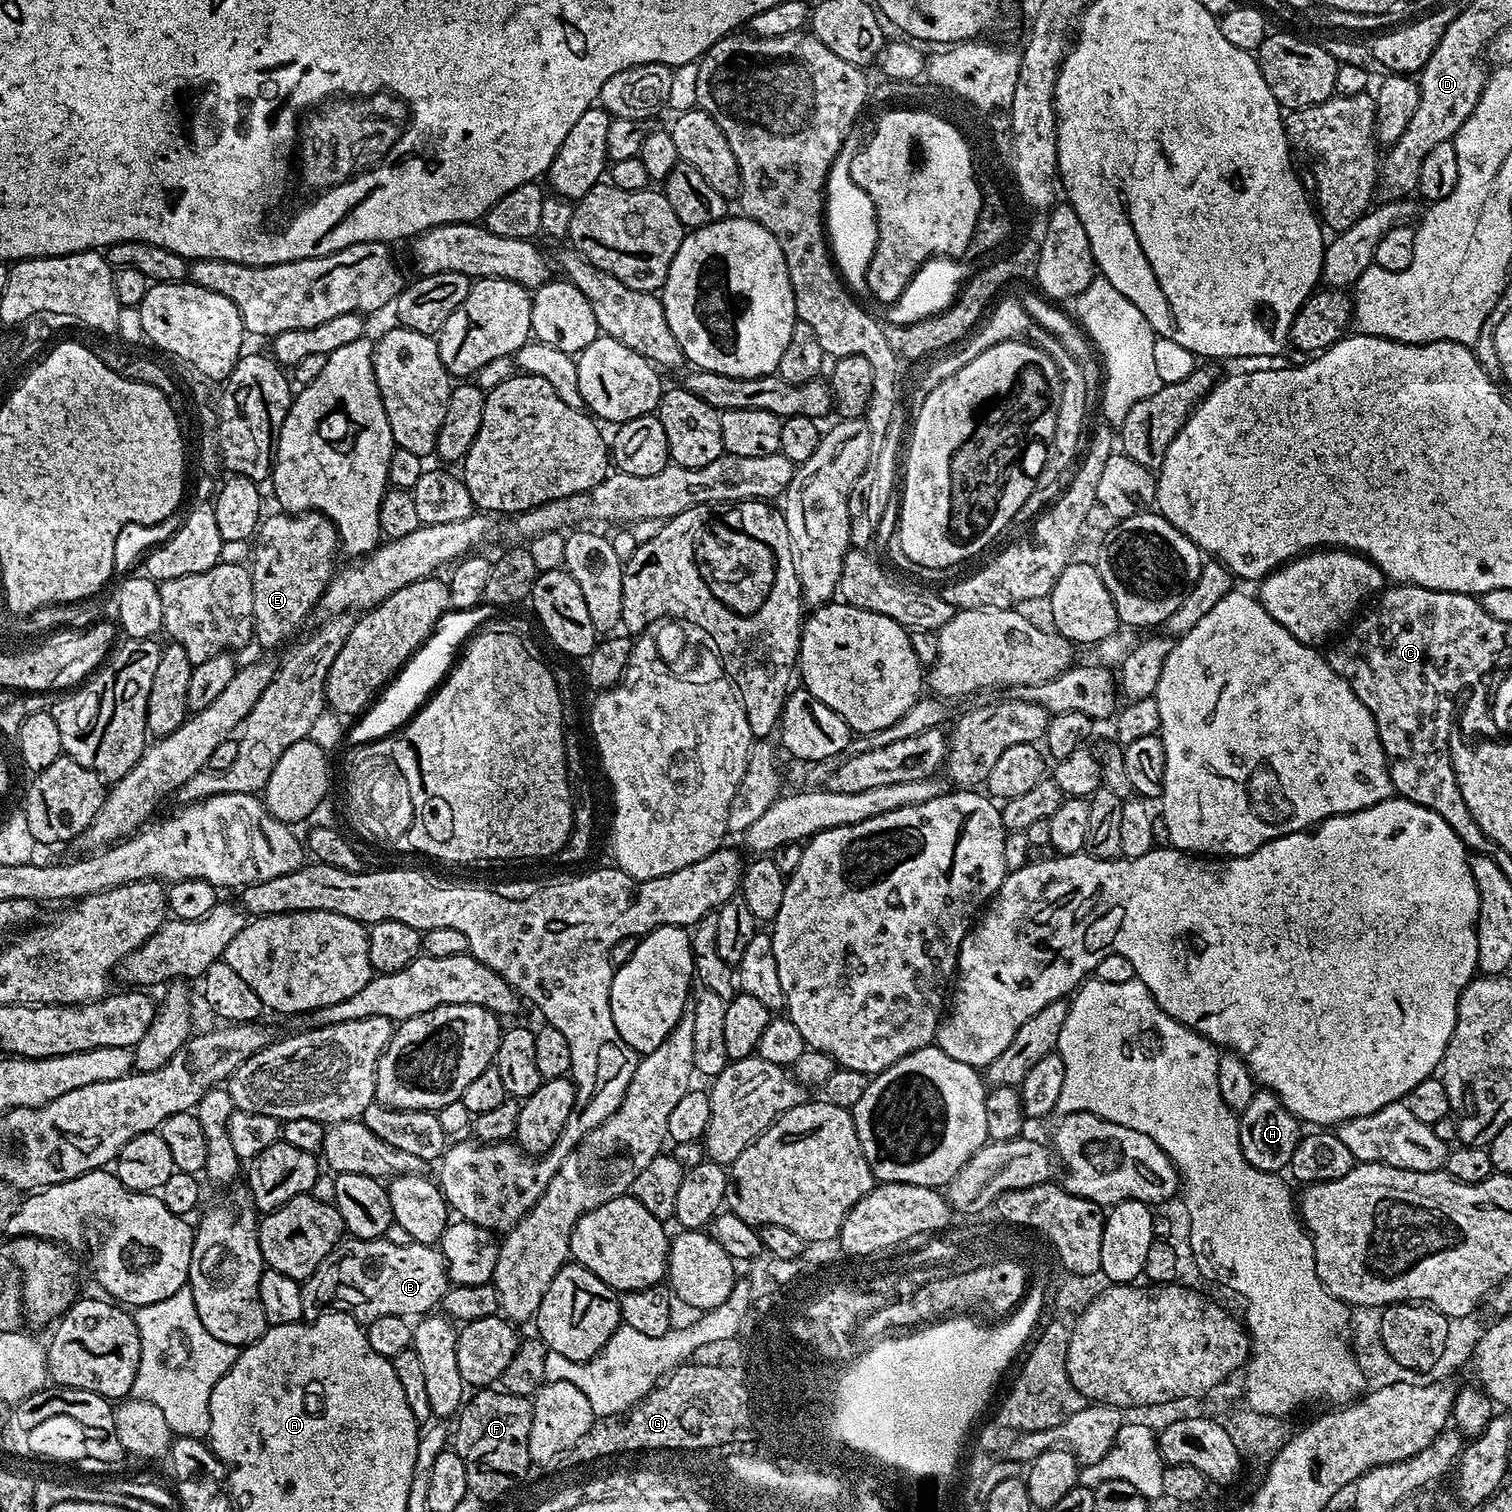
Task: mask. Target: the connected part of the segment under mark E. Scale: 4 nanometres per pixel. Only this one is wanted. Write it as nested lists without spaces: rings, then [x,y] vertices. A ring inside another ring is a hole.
[[[297,512],[295,514],[279,514],[280,516],[265,515],[261,519],[260,526],[256,530],[254,543],[250,548],[250,571],[252,574],[252,589],[254,590],[254,618],[252,619],[252,630],[254,633],[255,643],[261,644],[264,648],[276,648],[283,640],[288,640],[295,634],[300,623],[311,612],[312,607],[317,607],[324,595],[325,589],[328,588],[328,583],[333,578],[334,567],[332,568],[332,559],[335,558],[336,552],[338,556],[338,537],[336,535],[336,527],[321,514],[321,512]]]

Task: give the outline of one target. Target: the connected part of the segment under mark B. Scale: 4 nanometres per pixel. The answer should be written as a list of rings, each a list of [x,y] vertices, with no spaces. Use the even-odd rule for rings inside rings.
[[[344,1238],[336,1245],[334,1251],[326,1254],[326,1258],[322,1258],[318,1270],[314,1270],[314,1274],[310,1274],[307,1280],[303,1281],[302,1314],[305,1321],[311,1322],[323,1316],[325,1312],[348,1312],[364,1326],[374,1322],[374,1318],[387,1316],[419,1318],[431,1313],[441,1303],[449,1287],[448,1267],[439,1247],[415,1242],[396,1246],[383,1238],[379,1240]]]

